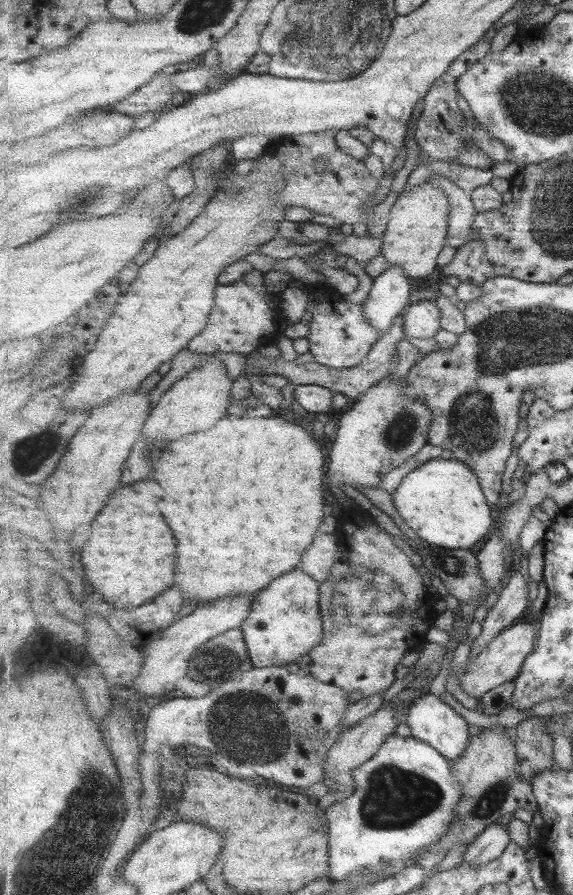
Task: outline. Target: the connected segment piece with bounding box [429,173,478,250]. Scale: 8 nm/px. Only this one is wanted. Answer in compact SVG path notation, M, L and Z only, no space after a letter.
M431 174L429 181L435 186L443 187L450 196L452 211L450 212L450 234L448 234L447 244L458 250L464 244L474 240L474 224L478 212L472 193L459 188L449 178L439 174Z

